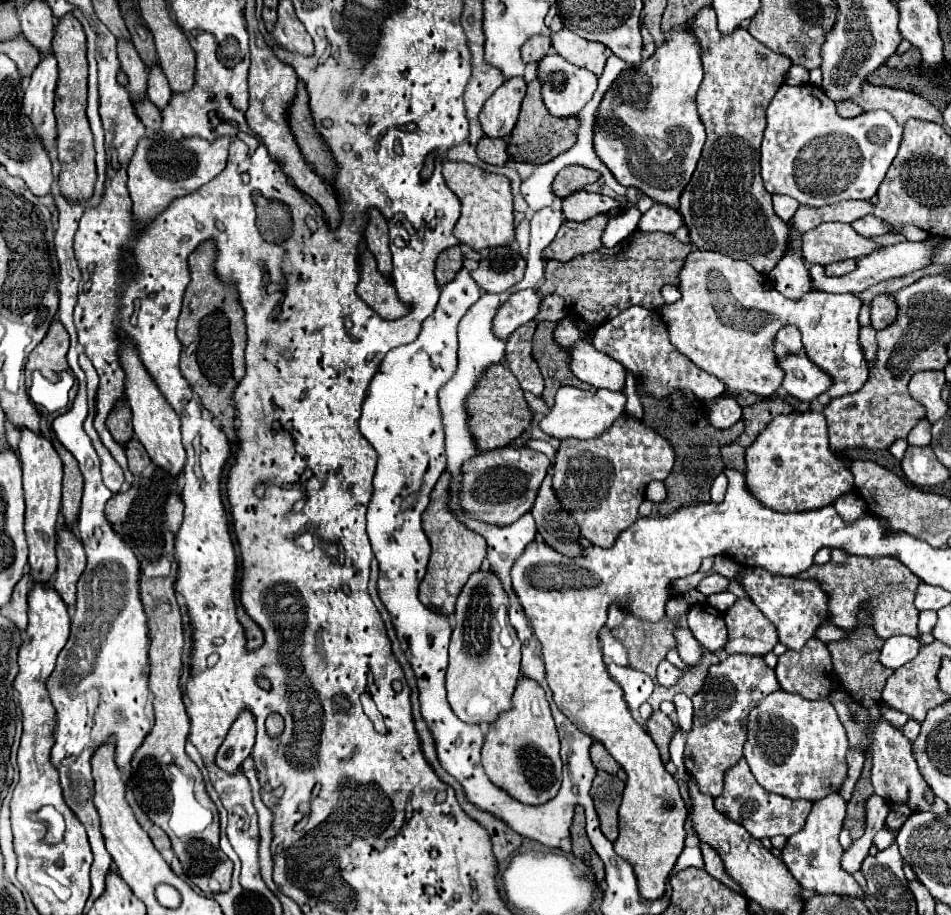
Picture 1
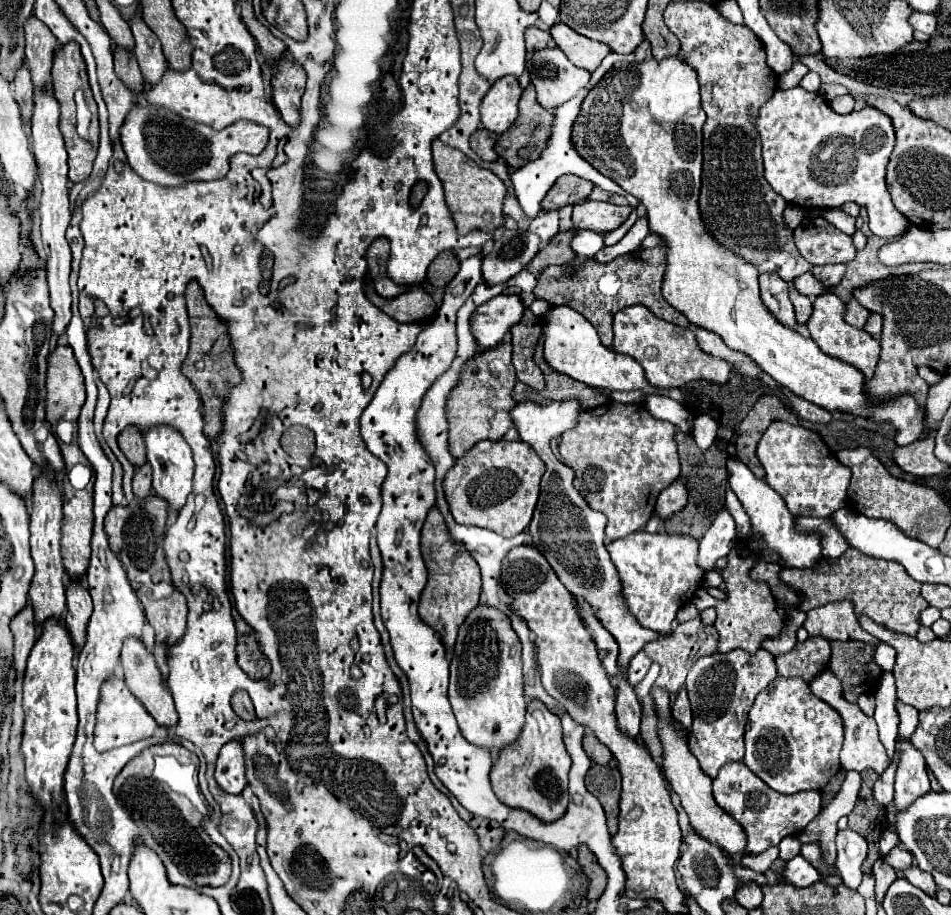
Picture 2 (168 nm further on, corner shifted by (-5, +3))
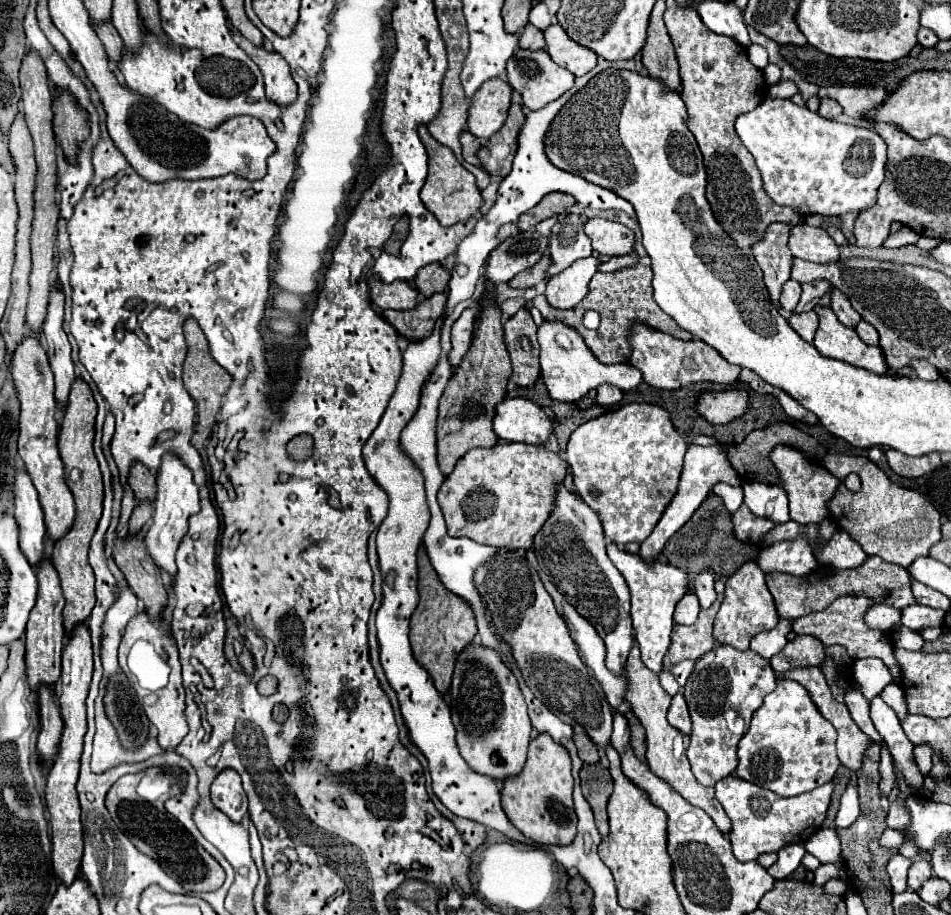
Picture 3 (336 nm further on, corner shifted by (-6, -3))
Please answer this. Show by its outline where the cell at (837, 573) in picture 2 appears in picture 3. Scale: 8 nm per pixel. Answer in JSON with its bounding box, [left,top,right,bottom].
[766,556,916,620]

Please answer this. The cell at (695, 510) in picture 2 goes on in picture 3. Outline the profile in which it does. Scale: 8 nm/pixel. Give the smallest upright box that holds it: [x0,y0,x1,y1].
[662,496,758,576]

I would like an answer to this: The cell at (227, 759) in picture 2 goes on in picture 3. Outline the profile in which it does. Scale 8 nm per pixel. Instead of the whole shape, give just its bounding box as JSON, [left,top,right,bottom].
[210,770,248,822]

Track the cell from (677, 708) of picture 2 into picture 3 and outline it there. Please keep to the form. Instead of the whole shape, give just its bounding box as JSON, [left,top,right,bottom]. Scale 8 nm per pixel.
[668,690,692,734]

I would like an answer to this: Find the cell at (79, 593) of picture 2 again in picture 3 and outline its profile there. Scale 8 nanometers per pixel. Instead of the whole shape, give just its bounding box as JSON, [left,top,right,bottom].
[44,624,92,886]

